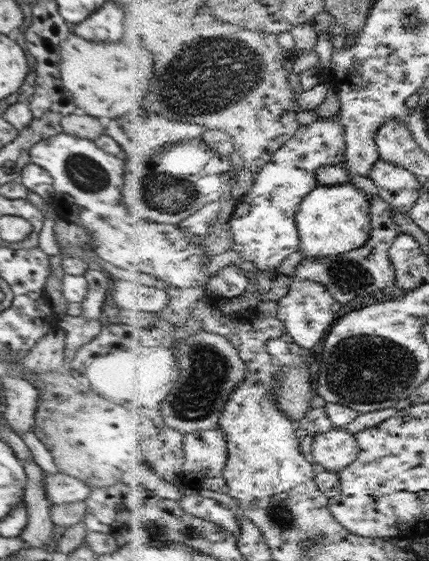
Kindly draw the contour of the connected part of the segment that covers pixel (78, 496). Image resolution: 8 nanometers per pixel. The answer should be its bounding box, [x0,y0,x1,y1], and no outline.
[42,471,93,505]

